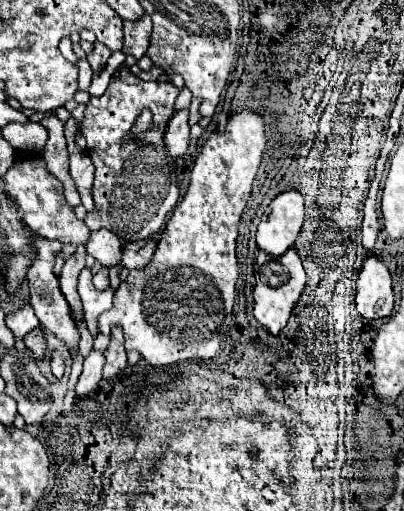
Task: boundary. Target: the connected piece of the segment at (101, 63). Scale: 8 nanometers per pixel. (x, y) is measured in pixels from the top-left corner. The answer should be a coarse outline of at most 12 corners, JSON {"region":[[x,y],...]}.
{"region":[[95,42],[93,54],[87,56],[91,68],[101,72],[111,50]]}

